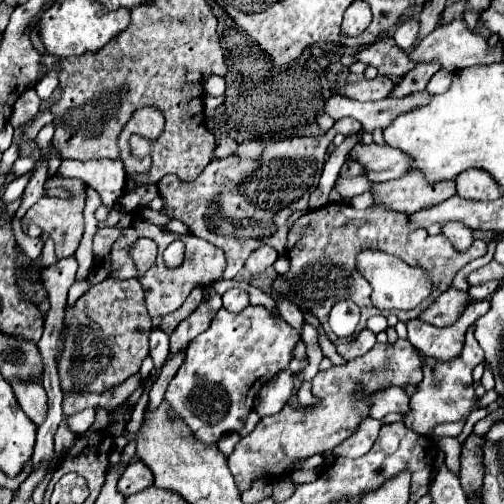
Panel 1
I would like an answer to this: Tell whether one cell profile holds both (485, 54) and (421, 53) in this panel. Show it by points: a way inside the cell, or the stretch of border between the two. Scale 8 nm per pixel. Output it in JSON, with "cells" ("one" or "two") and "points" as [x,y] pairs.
{"cells":"one","points":[[453,53]]}

